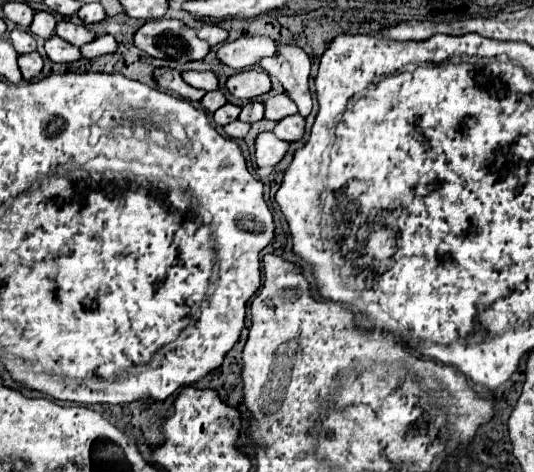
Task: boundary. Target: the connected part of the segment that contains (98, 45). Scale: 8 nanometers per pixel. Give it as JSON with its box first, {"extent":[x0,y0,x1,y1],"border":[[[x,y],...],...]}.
{"extent":[82,36,118,60],"border":[[[98,36],[94,42],[82,46],[82,56],[88,60],[94,60],[104,54],[116,54],[118,42],[112,36]]]}

